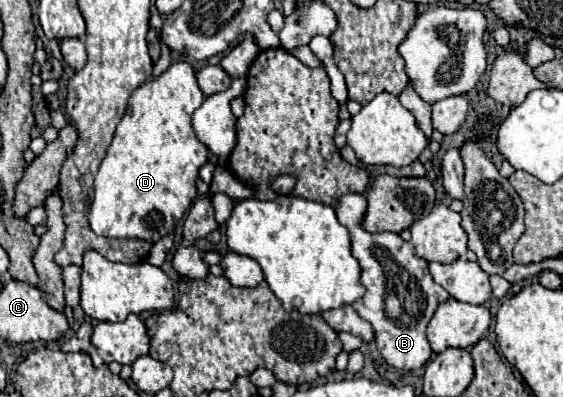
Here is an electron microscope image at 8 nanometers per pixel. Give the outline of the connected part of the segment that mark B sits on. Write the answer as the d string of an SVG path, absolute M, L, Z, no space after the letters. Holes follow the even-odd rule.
M343 195L341 201L339 201L339 207L337 207L337 219L349 229L351 233L351 251L353 251L353 257L359 261L361 265L361 285L365 287L365 295L361 299L357 299L353 303L355 311L359 313L361 319L369 321L375 329L375 343L377 343L377 349L381 353L381 357L385 359L387 365L391 365L393 369L421 369L433 355L431 347L429 347L429 341L425 337L425 329L427 329L427 323L431 321L435 309L439 303L447 301L449 299L449 293L437 285L429 273L429 263L421 257L415 257L413 255L413 245L409 241L403 241L397 233L367 233L363 229L363 217L365 217L365 209L367 209L367 199L365 195ZM389 283L393 283L393 293L399 295L399 293L405 293L405 315L403 319L389 319L387 313L385 313L385 299L387 299L387 293L389 293Z

